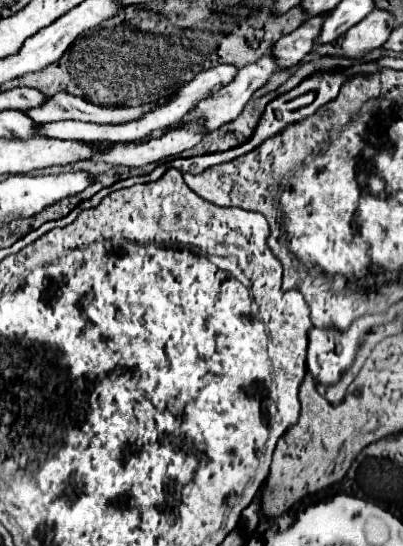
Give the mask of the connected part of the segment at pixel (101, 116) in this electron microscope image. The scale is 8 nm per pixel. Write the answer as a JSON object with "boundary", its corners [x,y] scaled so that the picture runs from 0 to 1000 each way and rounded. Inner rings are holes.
{"boundary":[[[141,168],[132,176],[117,176],[112,187],[82,201],[62,201],[72,216],[92,227],[117,227],[117,223],[141,223],[141,220],[201,220],[201,223],[236,223],[236,227],[305,227],[330,216],[345,216],[360,201],[409,187],[400,179],[395,187],[355,190],[340,198],[266,198],[266,194],[241,194],[226,190],[206,179]]]}

